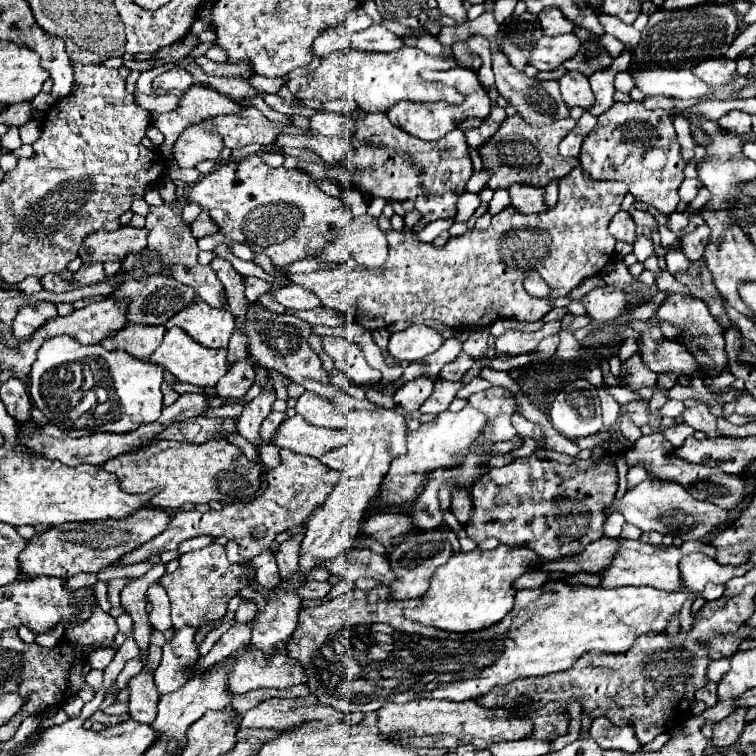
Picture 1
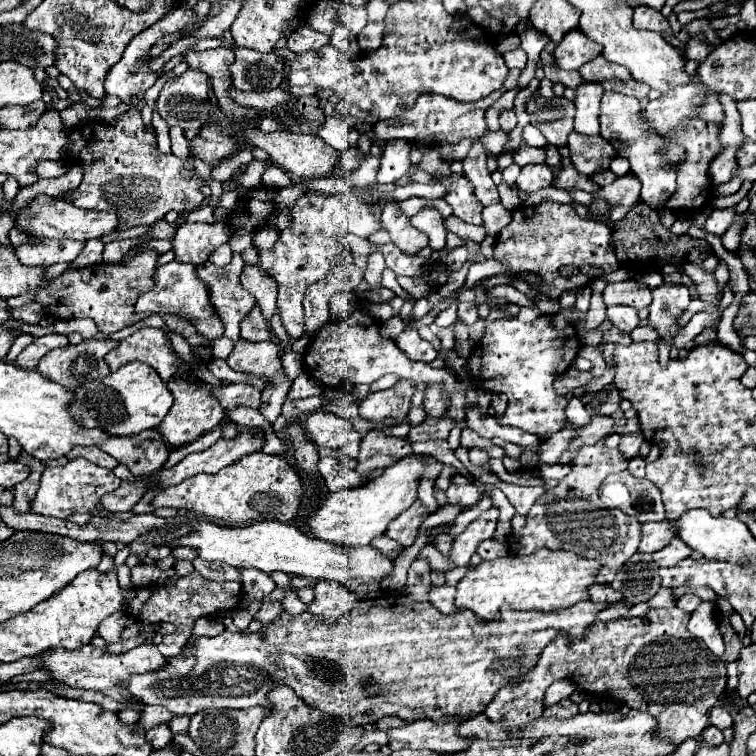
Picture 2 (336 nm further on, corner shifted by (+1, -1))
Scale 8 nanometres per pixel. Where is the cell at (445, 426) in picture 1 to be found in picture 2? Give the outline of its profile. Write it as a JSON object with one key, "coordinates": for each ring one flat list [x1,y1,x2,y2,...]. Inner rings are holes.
{"coordinates":[[411,456,389,466,379,478,369,480,361,488,329,494,323,506,309,516,307,524,311,534,319,540,345,548,367,546,373,538,385,534,389,522,395,520,415,502,421,476,423,476,423,462,419,456]]}

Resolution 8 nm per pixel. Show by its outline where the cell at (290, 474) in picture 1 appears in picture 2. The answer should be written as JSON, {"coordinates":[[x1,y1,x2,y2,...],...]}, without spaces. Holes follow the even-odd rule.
{"coordinates":[[370,430,361,440,359,451,359,472,387,468,401,458,413,454,411,442,407,438,387,436,381,430]]}

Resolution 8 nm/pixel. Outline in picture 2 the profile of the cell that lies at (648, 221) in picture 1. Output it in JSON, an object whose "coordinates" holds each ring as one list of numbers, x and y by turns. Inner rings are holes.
{"coordinates":[[723,208,723,210,713,210,713,214,707,218,705,222,705,230,711,232,711,234,717,234,721,236,729,226,731,222,735,220,735,208]]}

